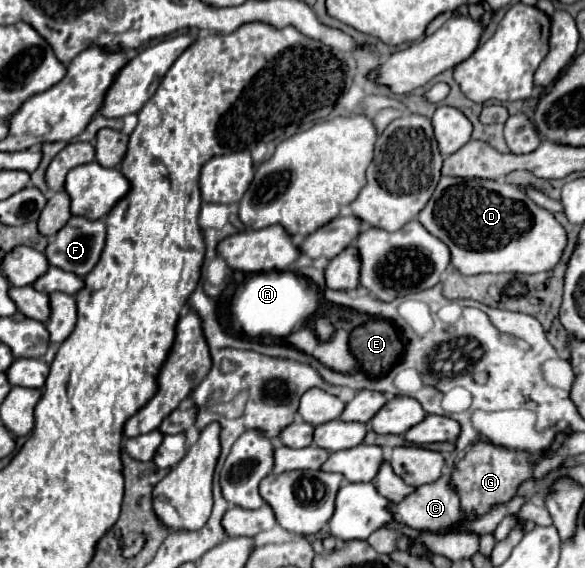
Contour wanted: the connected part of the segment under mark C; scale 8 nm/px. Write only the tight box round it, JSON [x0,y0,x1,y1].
[389,476,465,534]

